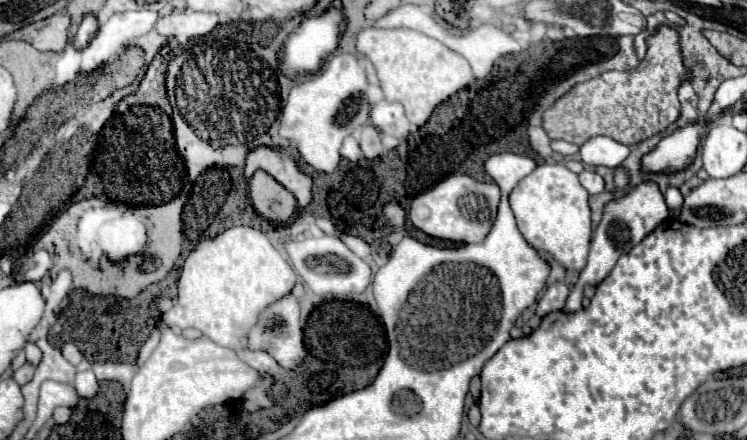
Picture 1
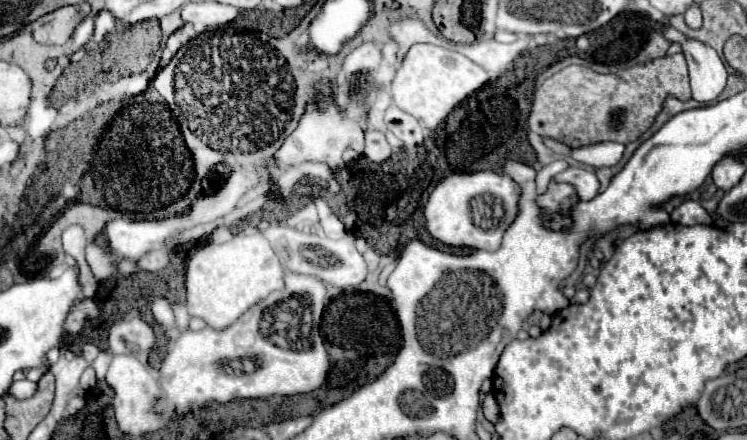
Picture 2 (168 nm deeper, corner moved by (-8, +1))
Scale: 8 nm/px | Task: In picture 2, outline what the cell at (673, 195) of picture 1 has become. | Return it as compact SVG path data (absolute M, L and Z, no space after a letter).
M683 200L681 206L677 206L671 212L671 220L675 224L685 224L685 226L693 226L693 224L713 224L711 216L707 214L707 210L695 202L695 200Z

